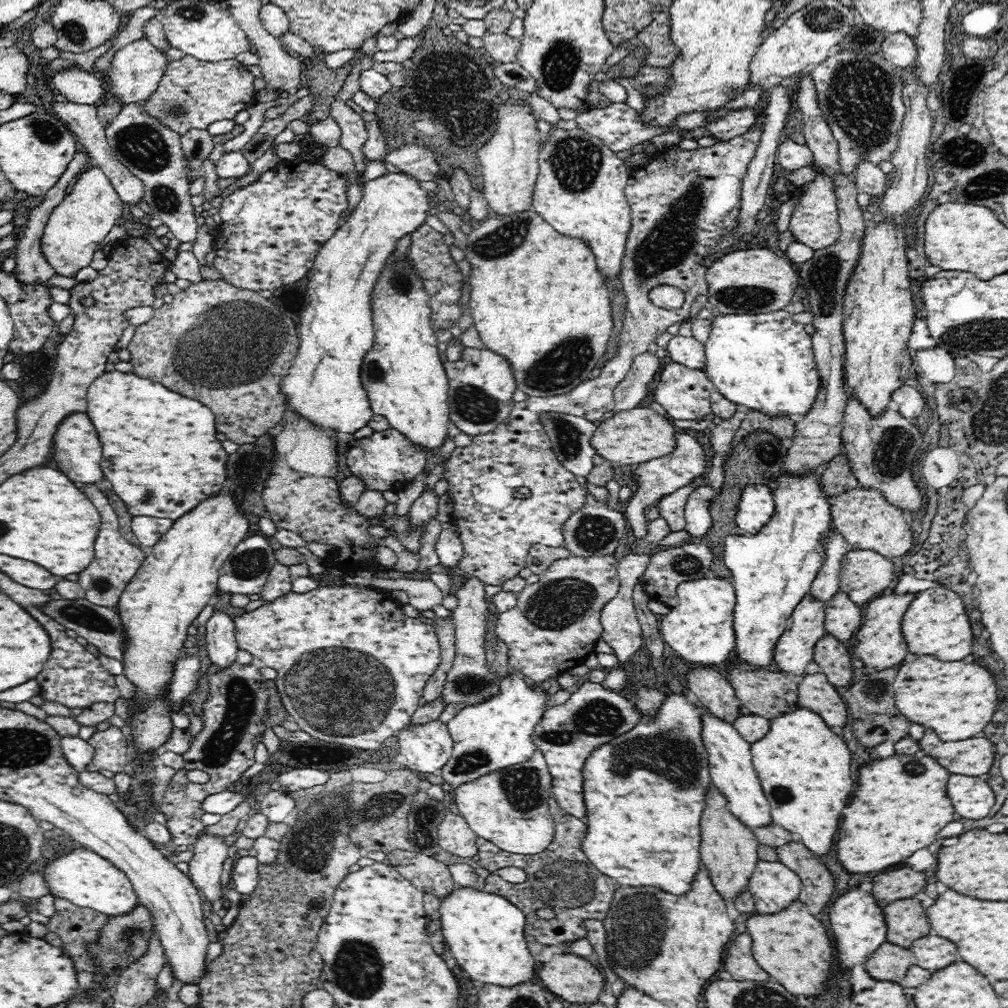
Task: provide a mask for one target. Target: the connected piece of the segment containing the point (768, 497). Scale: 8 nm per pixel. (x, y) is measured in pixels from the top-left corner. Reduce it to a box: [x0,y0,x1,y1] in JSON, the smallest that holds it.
[735,484,774,534]

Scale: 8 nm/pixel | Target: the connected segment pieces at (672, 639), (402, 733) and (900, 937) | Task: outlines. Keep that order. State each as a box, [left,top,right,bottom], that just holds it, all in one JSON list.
[[660,575,736,667],[396,719,454,773],[882,898,930,948]]

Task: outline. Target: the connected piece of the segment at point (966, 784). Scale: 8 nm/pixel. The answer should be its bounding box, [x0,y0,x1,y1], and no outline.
[946,774,995,820]

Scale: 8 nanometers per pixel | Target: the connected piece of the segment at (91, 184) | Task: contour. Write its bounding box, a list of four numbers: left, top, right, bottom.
[41,166,124,277]

